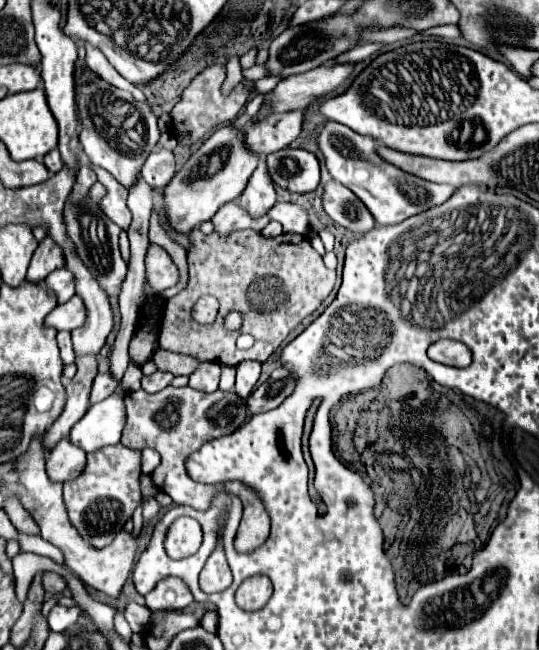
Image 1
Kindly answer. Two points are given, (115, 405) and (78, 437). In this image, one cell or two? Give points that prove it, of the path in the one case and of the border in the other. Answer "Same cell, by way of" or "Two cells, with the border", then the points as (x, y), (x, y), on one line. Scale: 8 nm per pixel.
Same cell, by way of (99, 428)

